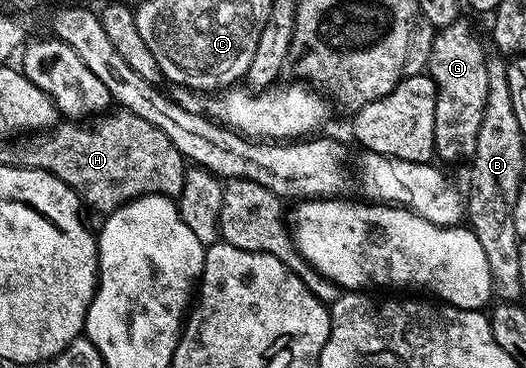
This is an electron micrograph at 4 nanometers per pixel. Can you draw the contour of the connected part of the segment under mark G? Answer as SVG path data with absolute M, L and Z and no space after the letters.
M457 19L441 28L428 53L427 76L436 85L435 156L444 161L467 162L478 147L478 127L486 111L488 94L488 60L484 45L476 38L472 25Z

